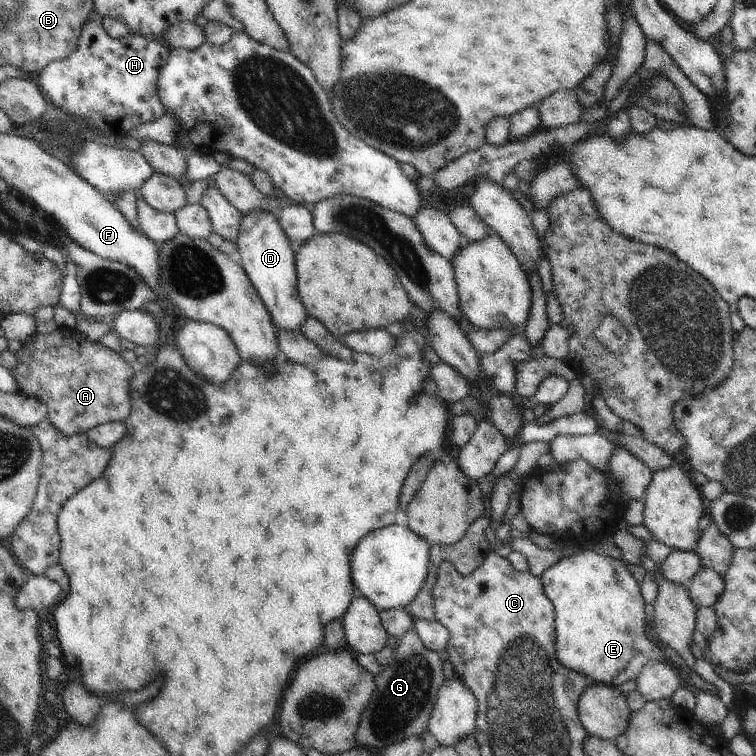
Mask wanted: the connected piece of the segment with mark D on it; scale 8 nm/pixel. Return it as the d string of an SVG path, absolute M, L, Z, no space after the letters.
M256 209L243 215L237 236L237 250L242 258L242 268L264 301L278 329L298 329L306 321L308 312L303 305L297 287L295 253L291 240L280 226L278 212Z

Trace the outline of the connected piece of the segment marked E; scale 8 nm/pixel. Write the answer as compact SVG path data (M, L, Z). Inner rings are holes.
M590 547L588 550L585 550L580 554L561 558L554 566L552 566L552 568L549 568L544 574L542 574L541 581L545 595L552 601L555 608L556 656L566 668L592 677L595 682L598 681L620 687L622 684L626 684L629 680L636 680L644 666L656 658L658 647L646 637L645 630L647 622L646 612L644 611L644 606L646 606L646 604L640 593L640 583L634 579L629 565L622 560L610 557L610 555L603 556L602 554L598 554Z

